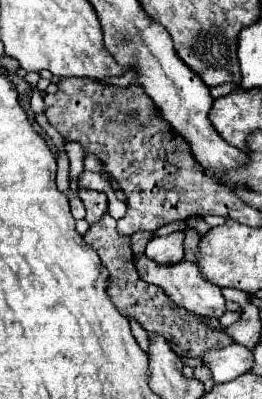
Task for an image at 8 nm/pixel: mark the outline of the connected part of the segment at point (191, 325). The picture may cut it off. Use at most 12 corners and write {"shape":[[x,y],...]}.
{"shape":[[105,213],[83,237],[109,271],[107,295],[179,355],[231,337],[203,325],[135,271],[131,241]]}

